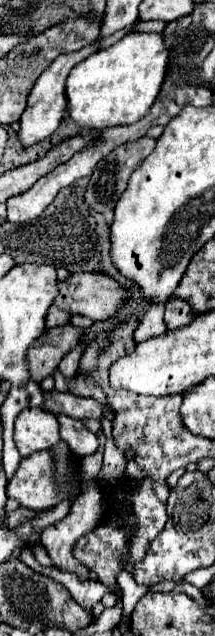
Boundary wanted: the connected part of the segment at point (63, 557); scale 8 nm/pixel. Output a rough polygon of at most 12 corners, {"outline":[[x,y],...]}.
{"outline":[[96,480],[40,542],[60,570],[88,578],[72,556],[76,540],[104,520],[106,496]]}

